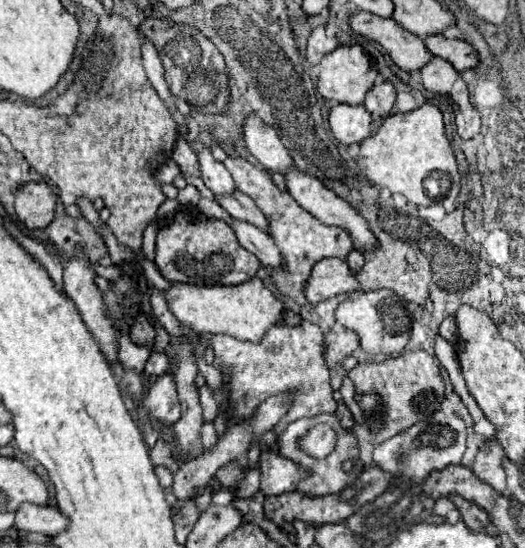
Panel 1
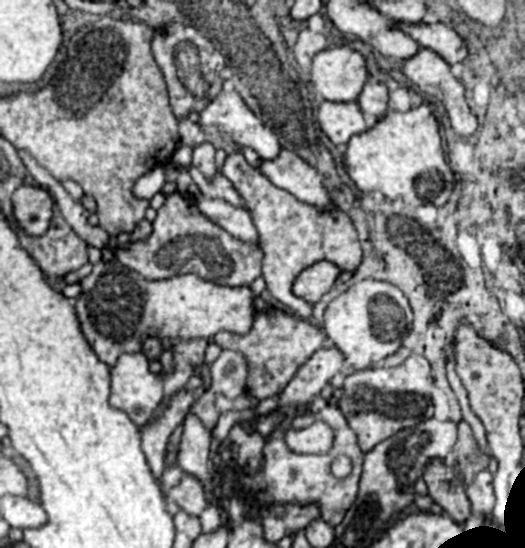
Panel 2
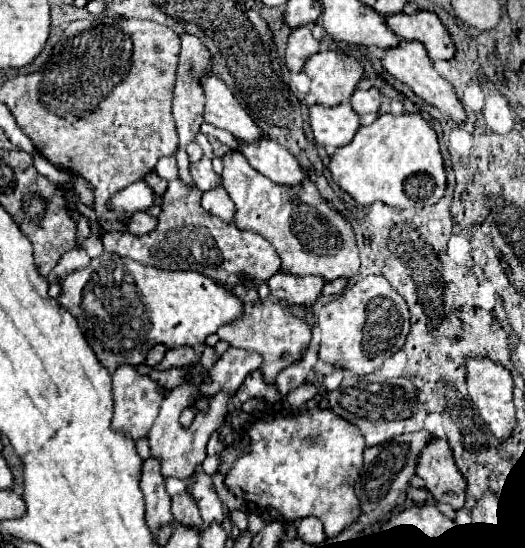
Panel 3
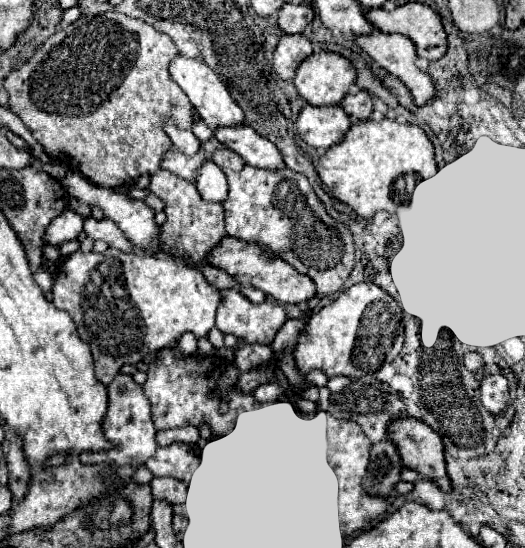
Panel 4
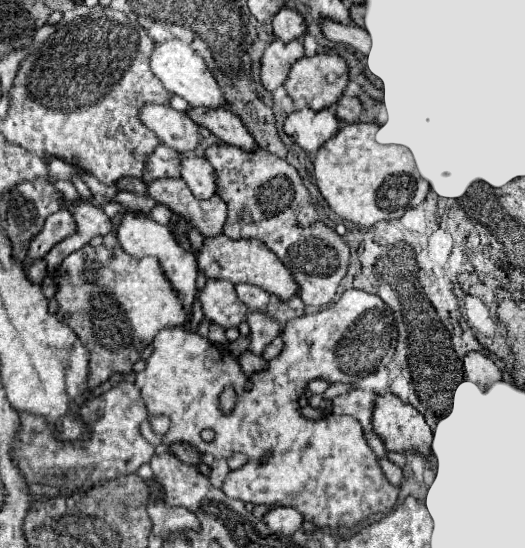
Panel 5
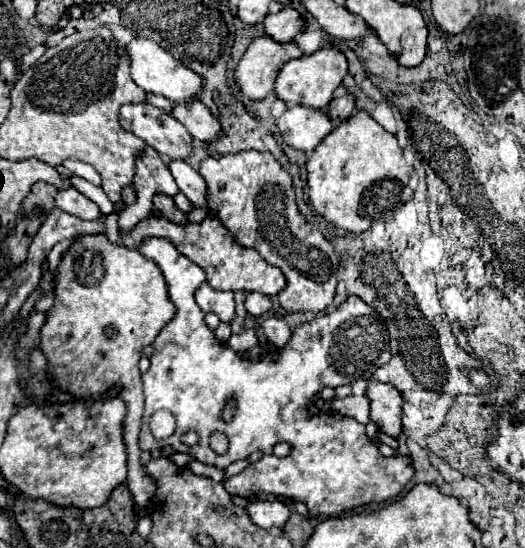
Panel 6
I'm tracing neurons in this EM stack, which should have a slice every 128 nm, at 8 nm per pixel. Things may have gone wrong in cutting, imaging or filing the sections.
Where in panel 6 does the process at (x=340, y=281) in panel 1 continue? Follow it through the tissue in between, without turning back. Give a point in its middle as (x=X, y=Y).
(x=230, y=269)

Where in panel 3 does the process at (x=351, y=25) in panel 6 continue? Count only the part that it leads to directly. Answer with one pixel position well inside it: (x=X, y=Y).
(x=408, y=63)

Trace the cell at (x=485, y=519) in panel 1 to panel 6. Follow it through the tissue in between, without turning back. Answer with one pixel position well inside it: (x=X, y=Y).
(x=386, y=400)

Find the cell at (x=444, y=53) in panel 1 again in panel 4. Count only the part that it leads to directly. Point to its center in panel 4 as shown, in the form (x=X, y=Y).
(x=415, y=20)

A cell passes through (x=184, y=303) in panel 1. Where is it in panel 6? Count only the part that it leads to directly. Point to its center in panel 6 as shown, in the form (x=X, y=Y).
(x=112, y=304)

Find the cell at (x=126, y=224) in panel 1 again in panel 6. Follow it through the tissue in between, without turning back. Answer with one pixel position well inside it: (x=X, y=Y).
(x=66, y=107)

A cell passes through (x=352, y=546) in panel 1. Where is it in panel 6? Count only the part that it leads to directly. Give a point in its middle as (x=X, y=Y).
(x=270, y=514)

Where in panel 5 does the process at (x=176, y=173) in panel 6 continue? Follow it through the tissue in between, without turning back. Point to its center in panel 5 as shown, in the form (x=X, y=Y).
(x=200, y=178)

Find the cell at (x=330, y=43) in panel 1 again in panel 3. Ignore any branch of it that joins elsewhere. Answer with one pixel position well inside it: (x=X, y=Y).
(x=301, y=46)

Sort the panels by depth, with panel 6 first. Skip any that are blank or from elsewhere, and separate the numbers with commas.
6, 5, 4, 3, 2, 1

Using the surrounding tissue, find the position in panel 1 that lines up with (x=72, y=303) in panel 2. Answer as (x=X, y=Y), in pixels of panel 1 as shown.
(x=78, y=300)

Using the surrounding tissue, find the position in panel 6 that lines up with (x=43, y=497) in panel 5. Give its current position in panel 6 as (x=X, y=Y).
(x=37, y=502)

